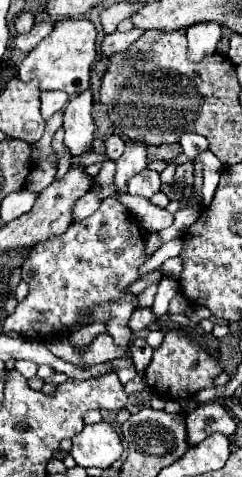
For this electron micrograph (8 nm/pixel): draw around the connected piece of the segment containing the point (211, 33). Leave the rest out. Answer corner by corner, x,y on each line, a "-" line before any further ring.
214,21
210,23
196,23
186,29
188,35
188,55
192,61
202,61
204,57
212,55
216,51
216,45
220,41
220,25

